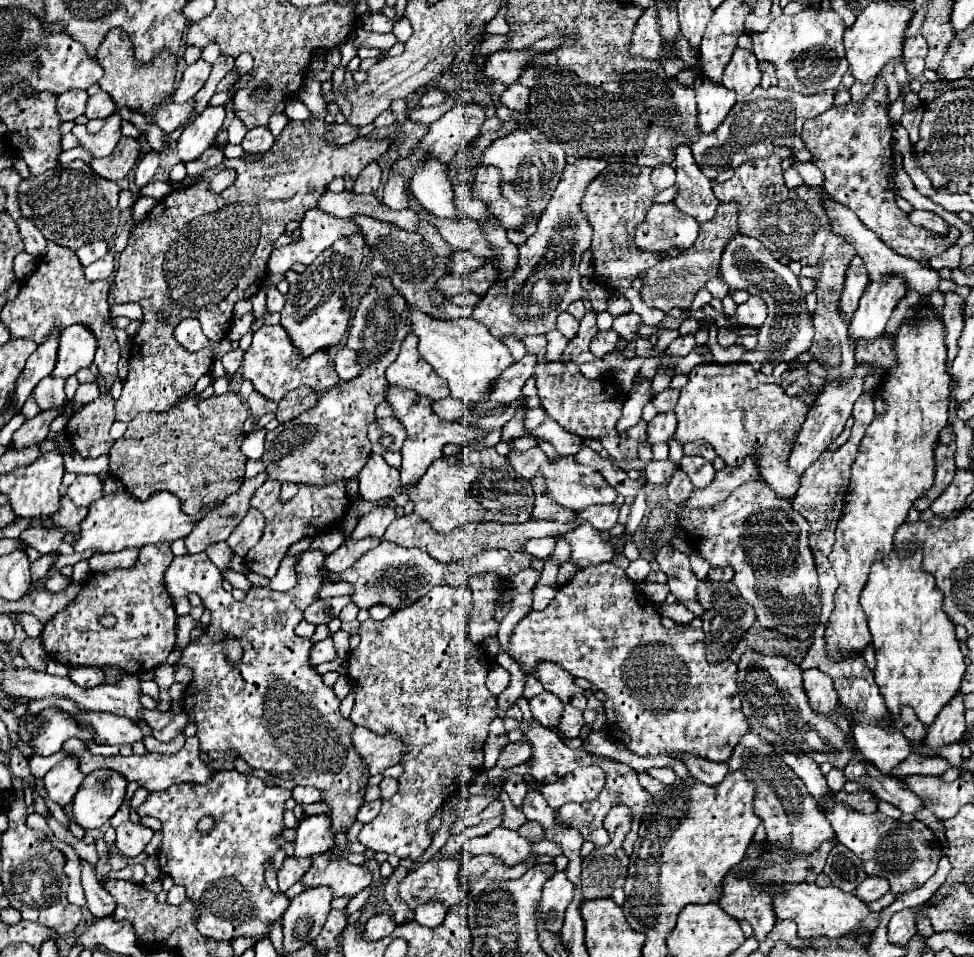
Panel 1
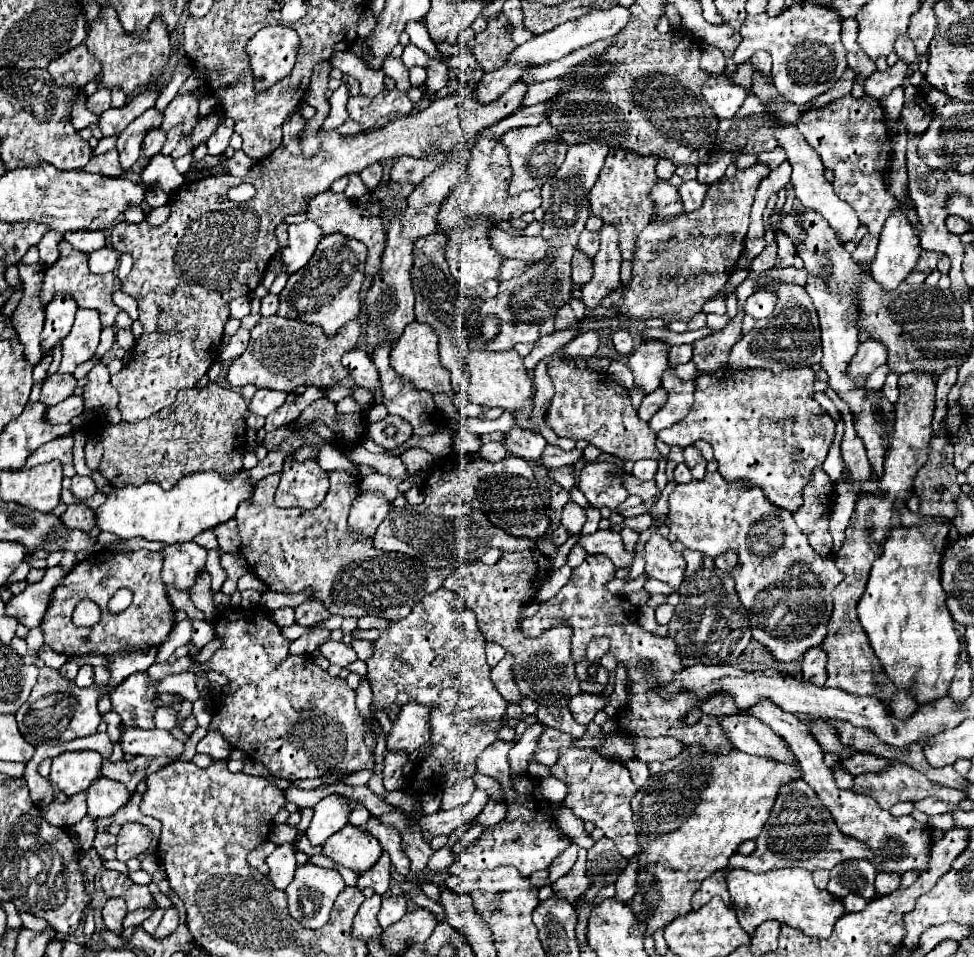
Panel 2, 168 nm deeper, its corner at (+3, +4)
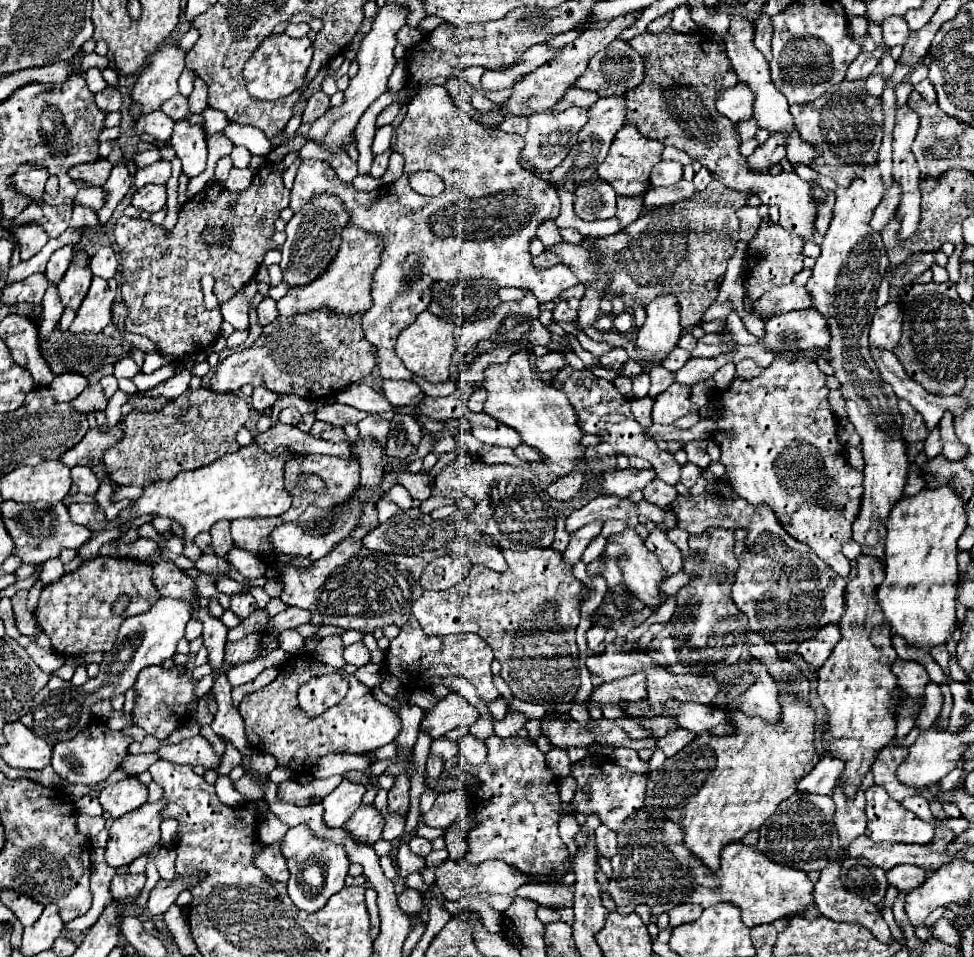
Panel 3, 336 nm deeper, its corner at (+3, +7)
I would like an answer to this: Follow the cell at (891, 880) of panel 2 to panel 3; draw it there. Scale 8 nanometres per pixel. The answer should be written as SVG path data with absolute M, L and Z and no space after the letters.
M898 865L886 873L888 883L894 885L898 891L912 891L924 883L926 871L914 865Z

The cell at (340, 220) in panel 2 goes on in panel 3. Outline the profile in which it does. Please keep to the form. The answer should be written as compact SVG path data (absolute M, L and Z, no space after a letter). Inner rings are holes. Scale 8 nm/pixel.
M422 87L422 91L416 91L412 101L408 103L408 111L404 121L396 129L396 151L404 155L406 167L404 175L396 179L394 183L376 189L376 191L360 191L354 189L352 183L344 183L336 177L334 169L328 167L324 161L318 159L304 159L298 167L294 187L292 187L292 201L290 207L296 213L304 203L310 201L310 197L318 193L330 191L332 195L338 195L346 209L352 211L350 225L362 227L364 231L374 231L384 237L384 253L382 263L378 271L374 273L374 287L372 287L372 299L374 305L370 311L362 317L362 329L364 337L376 347L378 367L384 379L412 379L412 373L404 367L400 357L394 351L396 337L402 329L406 329L410 323L416 321L416 317L428 309L432 295L430 287L436 281L458 281L466 277L486 277L500 281L502 287L530 287L528 291L536 295L540 303L554 301L562 291L578 285L578 277L564 264L558 264L549 269L538 270L532 263L530 255L530 241L536 235L536 229L540 223L548 219L556 219L560 213L560 199L554 191L554 185L548 185L540 177L528 173L520 167L518 157L524 147L524 139L520 135L502 133L500 129L494 133L488 133L484 127L476 127L472 121L468 123L468 131L462 131L460 127L454 127L454 137L448 137L448 119L454 119L452 115L452 101L448 97L448 91L444 87ZM426 139L446 141L446 147L442 151L430 151L426 147ZM416 171L434 171L444 181L444 193L440 197L424 197L412 191L410 187L410 175Z

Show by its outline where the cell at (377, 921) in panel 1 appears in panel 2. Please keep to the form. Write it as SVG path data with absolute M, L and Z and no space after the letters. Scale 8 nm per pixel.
M388 896L382 900L382 908L378 912L378 922L382 928L392 926L406 914L406 898L404 896Z

